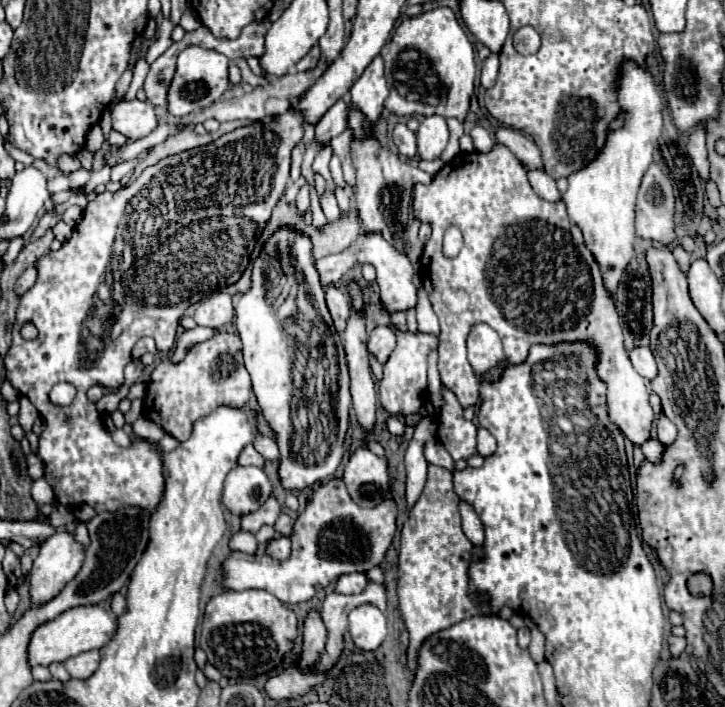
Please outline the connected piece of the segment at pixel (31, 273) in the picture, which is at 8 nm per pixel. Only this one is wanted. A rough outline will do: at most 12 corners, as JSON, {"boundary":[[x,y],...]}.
{"boundary":[[36,268],[18,278],[14,292],[22,296],[36,282]]}

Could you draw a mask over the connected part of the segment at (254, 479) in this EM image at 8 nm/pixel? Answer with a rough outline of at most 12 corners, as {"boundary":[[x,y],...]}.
{"boundary":[[236,466],[222,504],[236,516],[258,510],[272,484],[258,466]]}

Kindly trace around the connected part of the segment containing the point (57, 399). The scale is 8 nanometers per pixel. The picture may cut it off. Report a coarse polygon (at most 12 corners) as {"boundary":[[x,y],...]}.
{"boundary":[[58,383],[50,392],[50,400],[58,406],[69,405],[76,389]]}

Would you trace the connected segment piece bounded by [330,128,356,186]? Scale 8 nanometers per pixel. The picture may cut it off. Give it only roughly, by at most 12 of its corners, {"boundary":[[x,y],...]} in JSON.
{"boundary":[[352,128],[330,140],[334,154],[342,160],[344,180],[356,182],[352,146]]}

